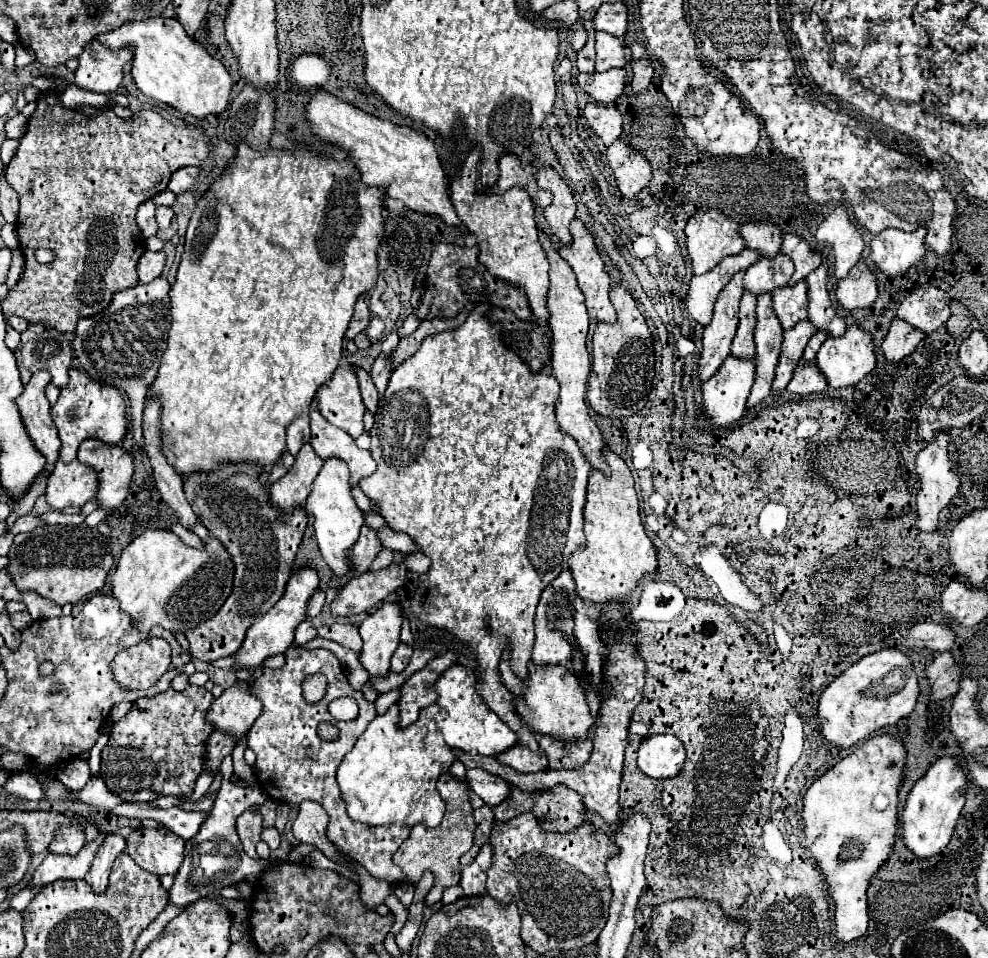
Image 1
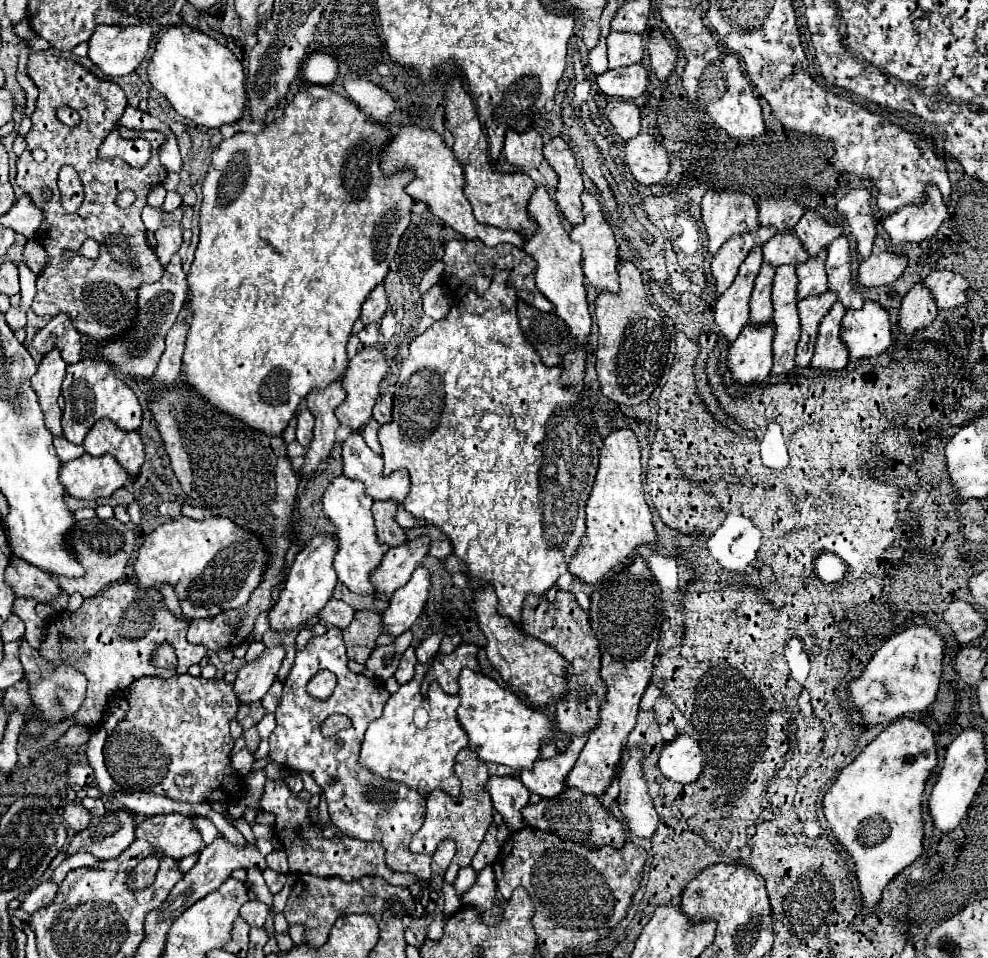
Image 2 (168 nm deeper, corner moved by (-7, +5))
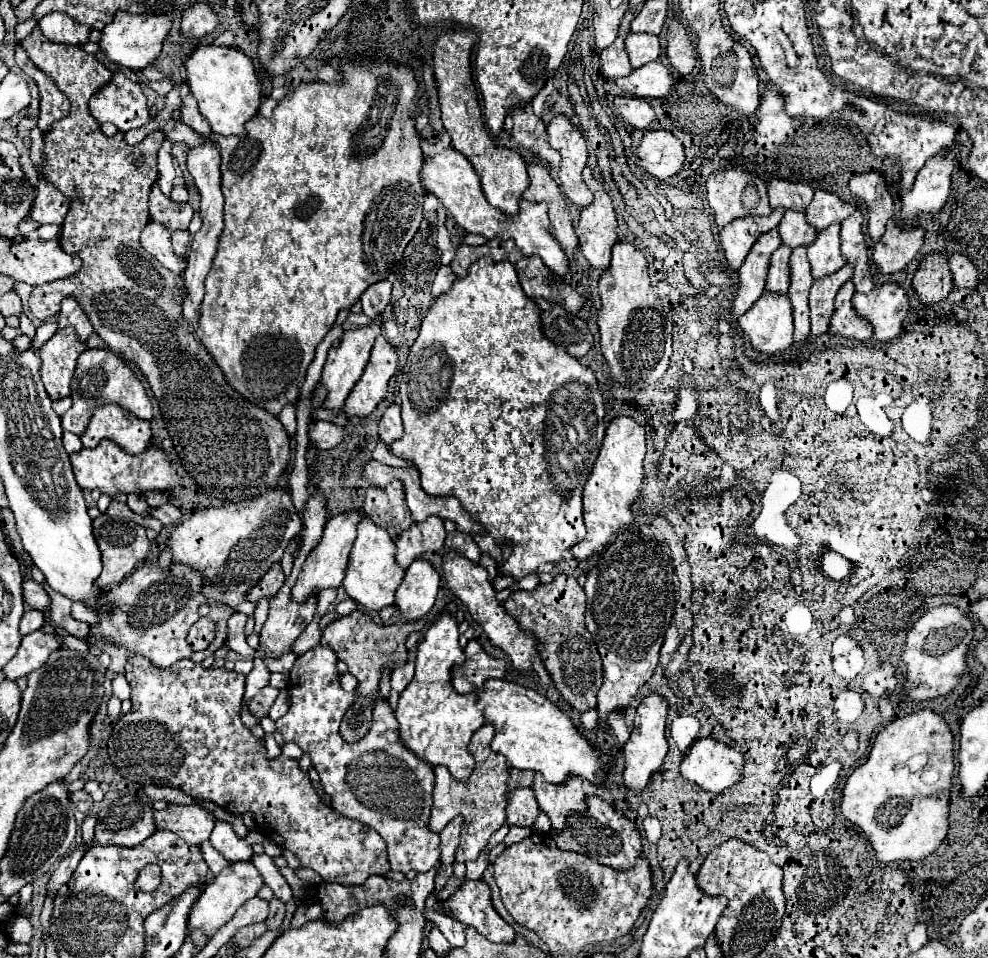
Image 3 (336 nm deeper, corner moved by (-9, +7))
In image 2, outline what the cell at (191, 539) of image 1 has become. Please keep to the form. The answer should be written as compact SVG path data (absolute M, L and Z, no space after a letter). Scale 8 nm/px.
M160 503L158 509L160 509L160 513L162 513L164 517L170 517L170 519L180 519L180 517L182 517L180 503Z

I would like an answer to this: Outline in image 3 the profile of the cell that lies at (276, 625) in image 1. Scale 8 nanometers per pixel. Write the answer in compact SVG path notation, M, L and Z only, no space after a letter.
M352 509L348 513L340 513L336 517L332 517L326 527L324 527L324 535L322 541L318 543L318 547L312 549L312 553L308 555L308 559L302 565L302 571L298 575L298 581L292 589L292 599L294 601L306 601L312 593L318 593L320 589L328 589L328 587L340 587L342 579L344 579L344 567L348 565L348 555L352 549L352 543L356 539L356 527L360 523L360 519L364 517L362 509Z

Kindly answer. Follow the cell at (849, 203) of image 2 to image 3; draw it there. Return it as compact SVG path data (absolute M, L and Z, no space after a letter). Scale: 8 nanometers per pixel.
M868 171L868 173L858 173L850 181L850 191L862 199L862 203L868 209L868 233L870 239L878 241L884 231L888 219L896 213L894 199L888 193L886 179L880 171Z

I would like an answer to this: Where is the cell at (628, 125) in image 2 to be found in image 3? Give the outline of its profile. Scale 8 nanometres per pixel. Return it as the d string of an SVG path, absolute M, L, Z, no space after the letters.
M620 95L614 99L614 105L622 119L626 119L636 129L648 129L648 125L654 121L654 109L648 101L632 95Z

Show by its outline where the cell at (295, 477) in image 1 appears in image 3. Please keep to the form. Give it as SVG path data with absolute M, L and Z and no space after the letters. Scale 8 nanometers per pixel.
M374 317L368 325L364 327L358 327L358 329L352 329L352 331L344 331L344 335L330 347L328 351L328 359L326 359L326 365L324 365L324 371L322 371L322 383L328 391L326 395L326 403L324 407L326 409L340 409L344 407L344 401L348 397L348 393L352 391L352 387L356 385L356 381L360 379L368 359L370 359L370 351L374 347L374 339L380 335L380 329L382 329L382 319L380 317Z

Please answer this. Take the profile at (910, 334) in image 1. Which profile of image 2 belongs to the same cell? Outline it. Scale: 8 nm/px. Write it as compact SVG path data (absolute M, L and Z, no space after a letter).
M916 283L902 299L898 327L904 335L914 335L916 331L926 329L936 319L936 315L938 309L930 291L922 283Z

